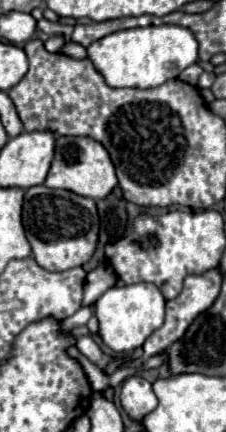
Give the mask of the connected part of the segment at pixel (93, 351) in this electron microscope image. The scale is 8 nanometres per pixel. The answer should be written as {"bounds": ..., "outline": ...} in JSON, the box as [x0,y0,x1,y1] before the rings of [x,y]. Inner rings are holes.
{"bounds":[76,336,110,368],"outline":[[[80,336],[78,342],[76,342],[76,348],[78,348],[88,360],[92,360],[98,368],[104,368],[104,366],[110,362],[110,356],[106,356],[106,354],[98,348],[98,344],[92,340],[92,336]]]}

